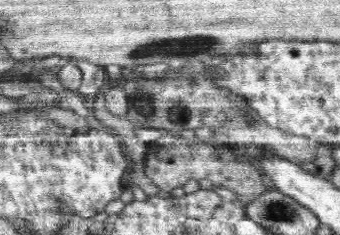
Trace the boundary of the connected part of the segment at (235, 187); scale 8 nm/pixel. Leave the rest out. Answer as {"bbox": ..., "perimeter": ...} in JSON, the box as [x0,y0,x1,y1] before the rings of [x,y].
{"bbox":[144,132,268,207],"perimeter":[[[168,132],[160,139],[147,144],[144,160],[144,175],[162,191],[170,192],[175,187],[183,186],[190,179],[208,179],[212,184],[236,193],[236,203],[242,207],[268,191],[262,184],[257,167],[240,163],[237,155],[226,145],[210,145],[202,139],[202,135],[199,139],[185,140],[180,135]]]}

